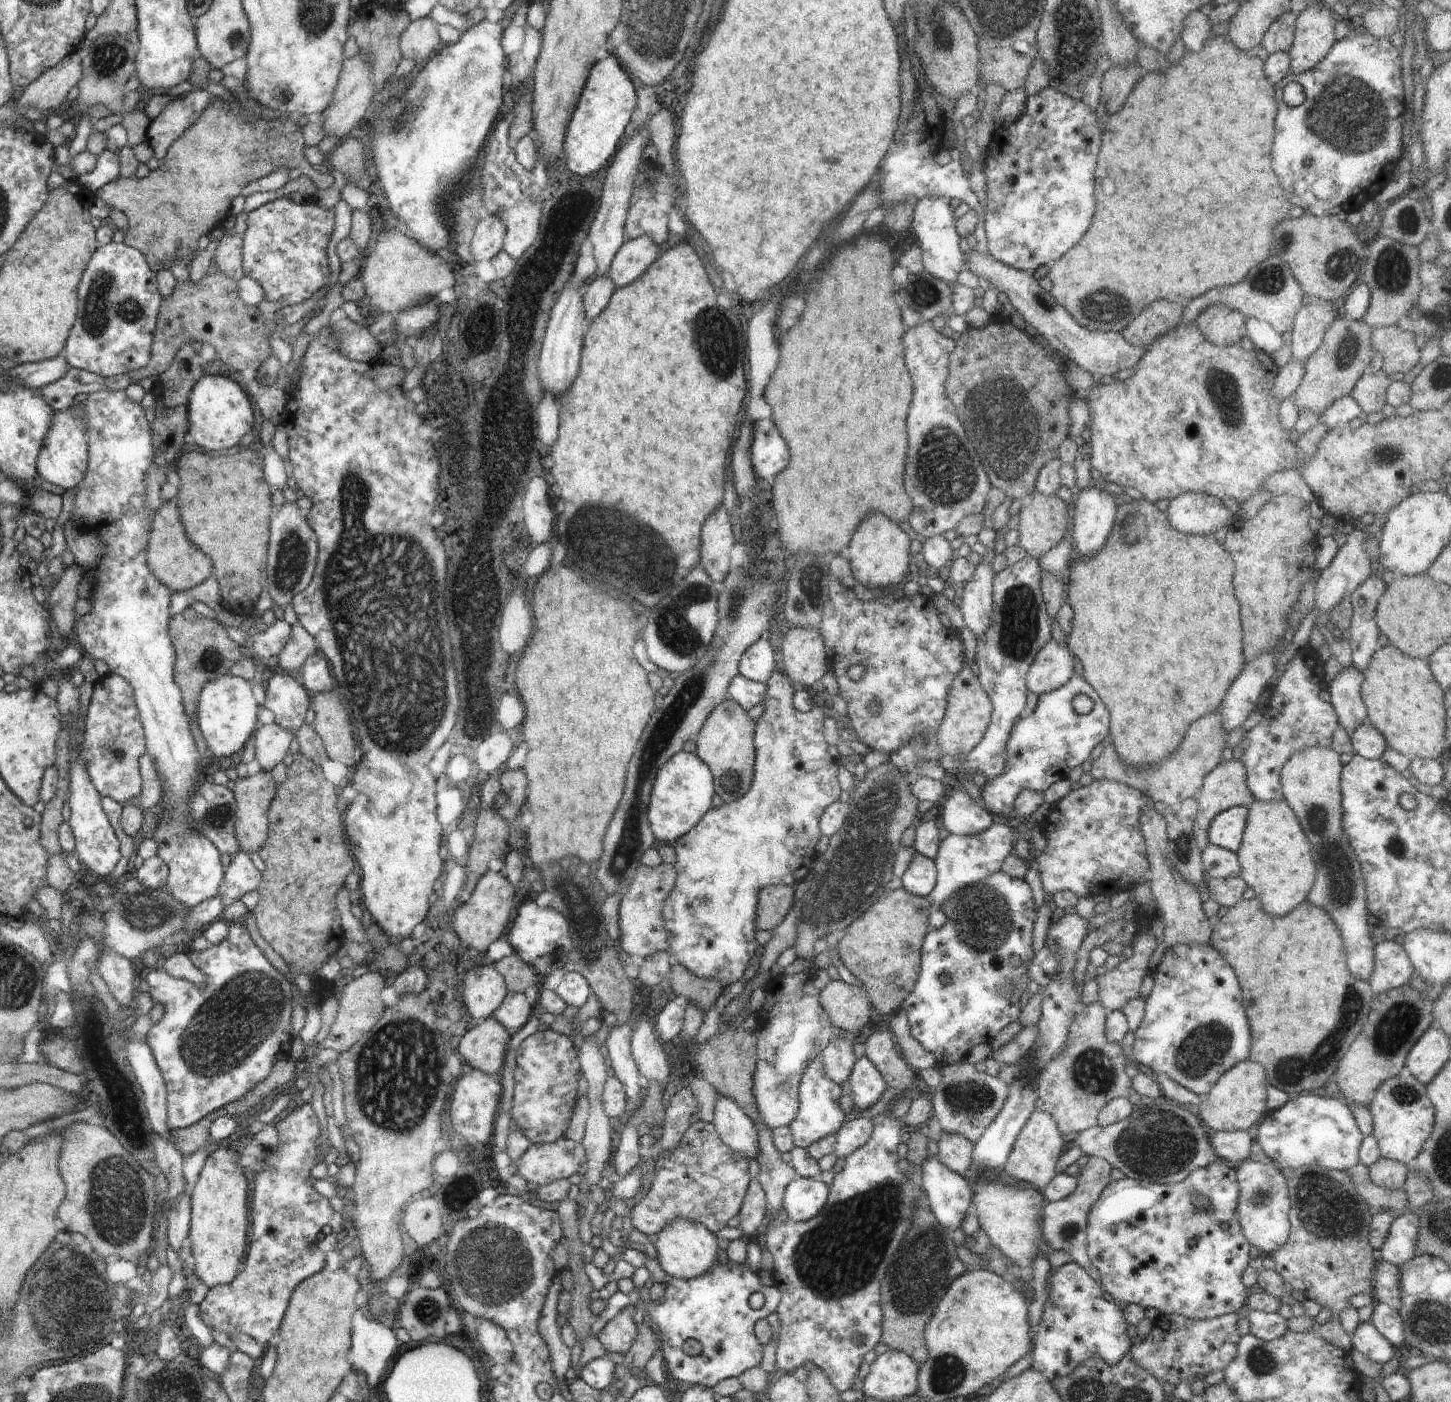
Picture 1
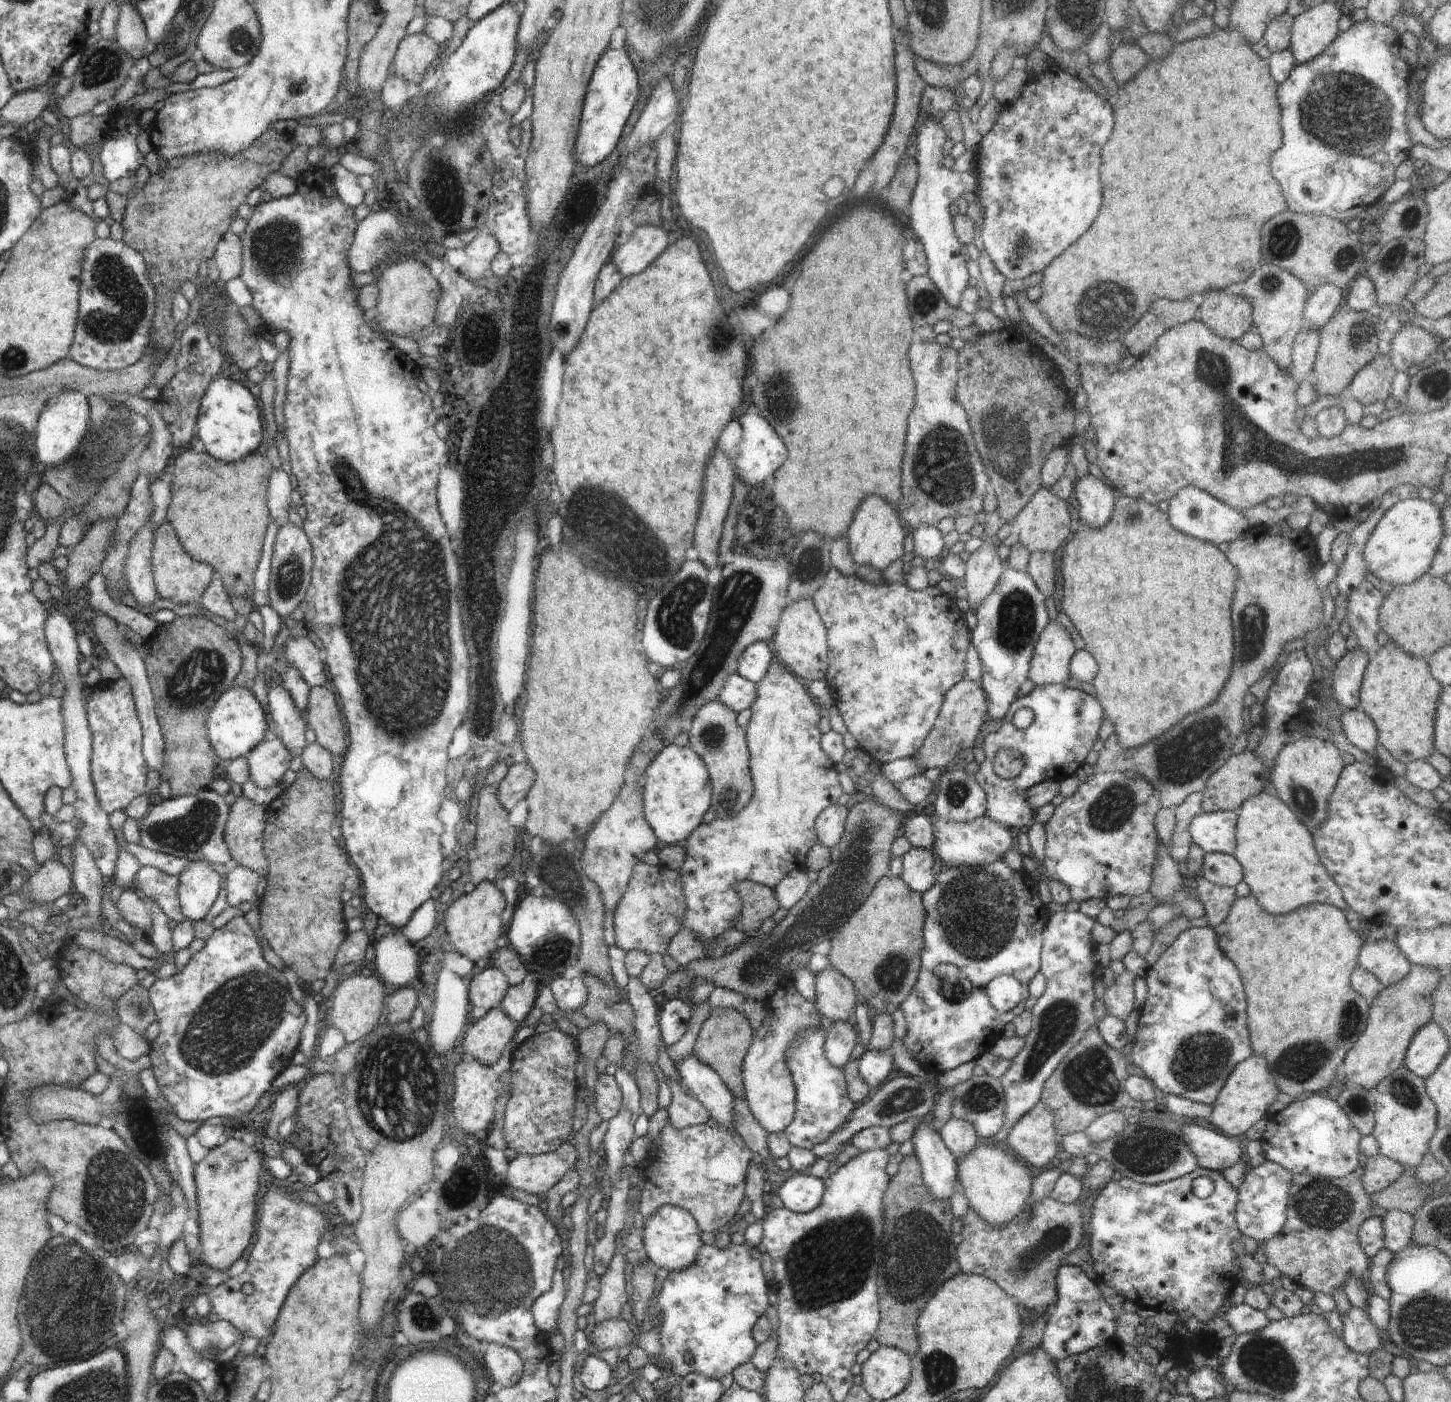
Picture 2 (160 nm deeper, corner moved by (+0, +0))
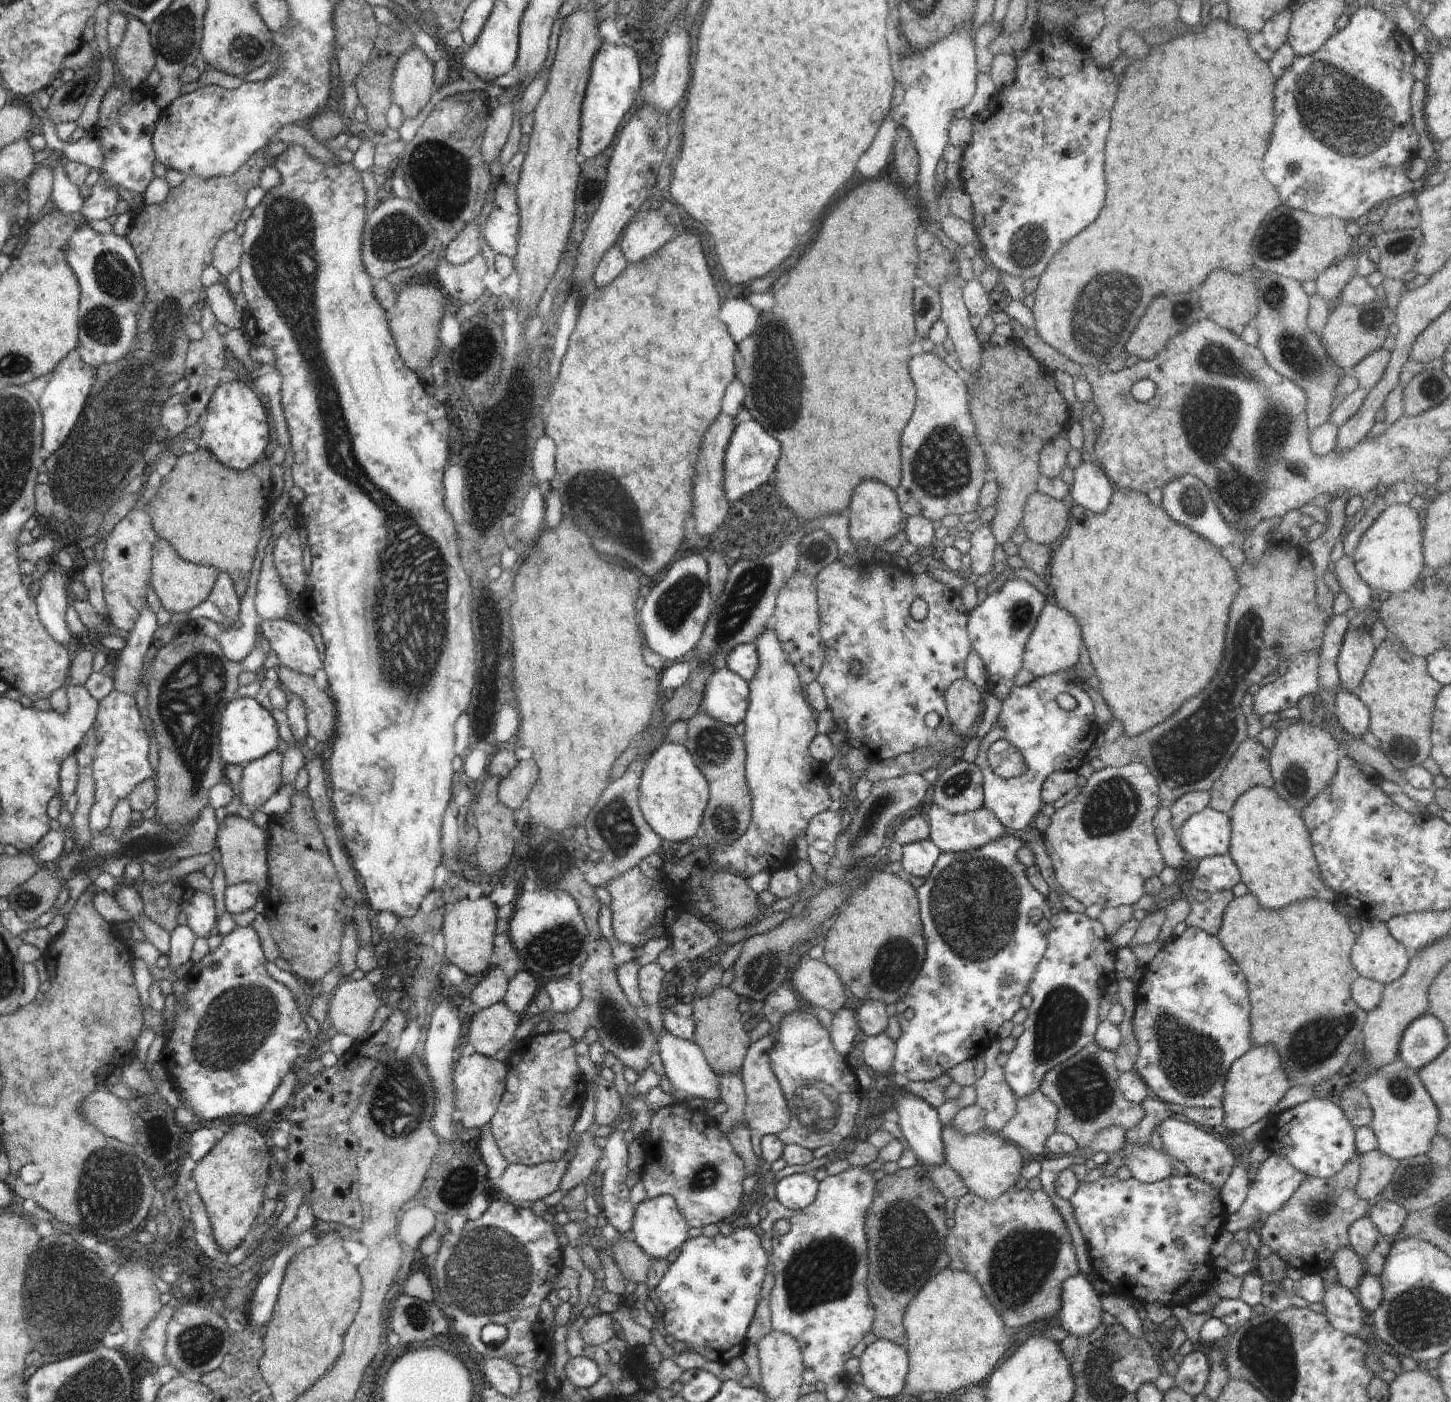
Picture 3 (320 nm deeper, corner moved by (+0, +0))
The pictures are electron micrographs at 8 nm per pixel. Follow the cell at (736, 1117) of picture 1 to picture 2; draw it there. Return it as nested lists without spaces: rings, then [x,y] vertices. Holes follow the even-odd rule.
[[[693,1053],[678,1060],[674,1067],[680,1074],[681,1085],[693,1093],[708,1110],[711,1119],[724,1130],[734,1130],[734,1096],[724,1085],[720,1076],[707,1064],[700,1062]]]

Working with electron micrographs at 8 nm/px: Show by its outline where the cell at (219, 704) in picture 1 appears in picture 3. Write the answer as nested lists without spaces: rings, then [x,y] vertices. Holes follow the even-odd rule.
[[[235,697],[226,704],[222,712],[220,731],[217,732],[218,750],[223,765],[246,765],[254,762],[278,747],[278,728],[270,712],[254,698]]]

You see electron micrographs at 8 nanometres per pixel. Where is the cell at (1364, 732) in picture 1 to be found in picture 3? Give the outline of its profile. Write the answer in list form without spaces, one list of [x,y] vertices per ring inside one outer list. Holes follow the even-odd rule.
[[[1339,688],[1335,694],[1335,718],[1339,726],[1354,737],[1369,732],[1369,711],[1354,693]]]

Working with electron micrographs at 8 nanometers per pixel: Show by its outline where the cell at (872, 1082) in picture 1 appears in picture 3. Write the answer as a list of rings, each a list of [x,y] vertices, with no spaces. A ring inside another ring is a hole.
[[[885,1032],[878,1036],[870,1036],[866,1042],[862,1043],[862,1052],[859,1056],[863,1058],[863,1066],[870,1073],[888,1072],[895,1058],[895,1043],[887,1036]]]

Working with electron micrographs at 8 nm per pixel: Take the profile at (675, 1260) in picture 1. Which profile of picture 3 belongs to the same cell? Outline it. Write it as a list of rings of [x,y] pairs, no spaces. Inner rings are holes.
[[[672,1196],[646,1198],[635,1206],[634,1220],[632,1220],[632,1233],[635,1244],[656,1260],[668,1260],[672,1250],[680,1250],[684,1242],[688,1242],[688,1222],[680,1214]]]

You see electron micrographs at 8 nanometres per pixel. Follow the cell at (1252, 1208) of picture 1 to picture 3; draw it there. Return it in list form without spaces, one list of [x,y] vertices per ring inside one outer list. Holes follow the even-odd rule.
[[[1272,1155],[1261,1165],[1257,1165],[1257,1173],[1251,1179],[1252,1184],[1248,1188],[1247,1198],[1238,1212],[1230,1213],[1225,1220],[1223,1229],[1236,1233],[1237,1231],[1248,1229],[1250,1226],[1261,1219],[1267,1219],[1292,1197],[1298,1186],[1305,1180],[1305,1175],[1302,1171],[1296,1170],[1291,1166],[1286,1158],[1279,1155]]]

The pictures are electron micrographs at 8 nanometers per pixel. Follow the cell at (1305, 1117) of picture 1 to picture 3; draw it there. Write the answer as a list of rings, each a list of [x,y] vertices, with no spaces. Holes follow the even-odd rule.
[[[1313,1097],[1295,1108],[1269,1116],[1269,1121],[1260,1134],[1260,1142],[1273,1155],[1286,1158],[1305,1177],[1331,1178],[1348,1162],[1359,1161],[1355,1128],[1339,1106],[1326,1098]]]

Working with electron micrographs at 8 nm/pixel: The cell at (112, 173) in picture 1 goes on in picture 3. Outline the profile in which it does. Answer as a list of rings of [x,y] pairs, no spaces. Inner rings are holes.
[[[119,80],[119,85],[109,88],[100,104],[100,113],[98,114],[98,123],[93,131],[97,138],[100,138],[102,146],[102,176],[91,190],[88,190],[88,198],[84,202],[80,214],[90,220],[104,220],[114,215],[116,206],[120,206],[120,190],[128,190],[128,194],[145,194],[147,186],[155,177],[152,172],[152,166],[156,162],[154,150],[152,148],[152,136],[156,127],[156,122],[160,118],[161,109],[150,96],[140,94],[141,88],[130,89]]]

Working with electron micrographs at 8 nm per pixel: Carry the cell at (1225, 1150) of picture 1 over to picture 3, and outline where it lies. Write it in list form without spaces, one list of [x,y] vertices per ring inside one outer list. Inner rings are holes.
[[[1173,1116],[1160,1123],[1155,1129],[1162,1139],[1163,1147],[1172,1160],[1184,1163],[1190,1175],[1196,1176],[1201,1182],[1208,1184],[1211,1188],[1224,1191],[1228,1176],[1235,1168],[1235,1158],[1228,1146],[1213,1136],[1211,1130],[1199,1127],[1194,1123],[1187,1122],[1179,1116]]]

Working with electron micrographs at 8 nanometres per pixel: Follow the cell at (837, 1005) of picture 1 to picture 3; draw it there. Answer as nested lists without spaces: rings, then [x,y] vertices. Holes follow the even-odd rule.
[[[803,955],[800,963],[789,972],[788,984],[799,995],[803,1002],[813,1008],[824,1008],[832,1014],[844,1008],[846,995],[843,983],[839,980],[838,974],[823,961],[812,959],[808,955]]]

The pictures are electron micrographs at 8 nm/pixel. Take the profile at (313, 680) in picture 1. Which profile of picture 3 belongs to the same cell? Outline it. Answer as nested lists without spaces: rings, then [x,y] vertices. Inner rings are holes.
[[[259,620],[258,631],[261,632],[266,640],[270,642],[270,649],[274,650],[280,659],[281,665],[287,668],[314,677],[318,670],[323,668],[323,662],[320,660],[320,654],[314,639],[308,630],[302,626],[297,626],[292,621],[281,620]]]

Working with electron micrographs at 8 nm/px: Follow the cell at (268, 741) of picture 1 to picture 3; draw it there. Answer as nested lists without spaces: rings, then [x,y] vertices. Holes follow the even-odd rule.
[[[272,750],[270,754],[245,765],[239,795],[241,803],[248,806],[251,813],[254,810],[260,811],[268,798],[280,789],[283,760],[278,750]]]

